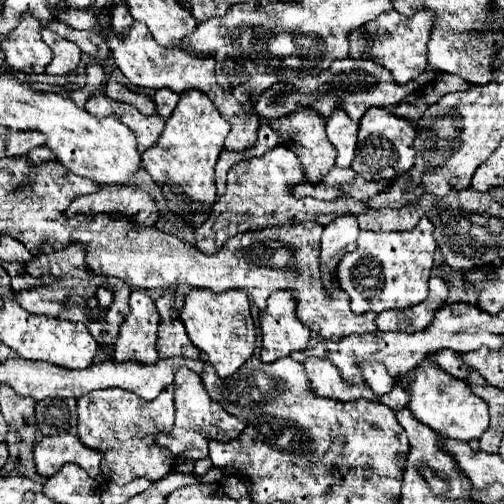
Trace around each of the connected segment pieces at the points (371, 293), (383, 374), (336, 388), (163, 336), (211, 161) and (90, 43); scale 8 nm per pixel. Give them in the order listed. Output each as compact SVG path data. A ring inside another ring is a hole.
M423 217L413 231L405 233L361 231L357 249L343 255L337 265L337 281L349 295L351 309L355 313L381 313L387 309L407 309L427 299L435 249L433 223L427 217Z
M357 363L357 365L361 369L365 383L373 389L377 401L397 385L397 379L387 373L385 365L381 365L381 363Z
M307 359L305 371L311 381L311 389L321 397L331 397L339 401L357 401L357 399L371 399L369 387L365 383L361 385L349 385L343 381L341 371L327 359Z
M161 295L155 303L161 315L161 327L159 327L159 339L157 339L159 355L199 359L201 351L197 351L197 347L193 347L191 339L187 337L185 325L181 323L181 315L173 307L175 305L173 295Z
M189 89L181 93L181 99L173 111L173 115L165 123L165 131L159 141L151 145L143 155L143 167L155 179L155 183L165 185L169 181L177 183L187 197L201 201L205 205L213 205L215 195L215 163L219 153L223 151L223 141L229 133L229 123L219 115L217 107L197 89Z
M51 19L47 23L47 27L53 33L57 33L59 37L73 41L83 53L87 53L97 63L101 63L109 57L109 47L105 43L105 39L101 39L101 35L93 35L93 31L73 31L73 27L65 27L65 23L57 23L55 19Z

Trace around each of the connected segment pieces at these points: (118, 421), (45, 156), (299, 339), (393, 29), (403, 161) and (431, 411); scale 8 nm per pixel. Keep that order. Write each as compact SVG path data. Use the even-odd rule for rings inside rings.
M173 386L166 387L153 401L145 401L131 391L121 389L95 390L79 399L77 413L79 440L89 448L103 451L100 469L112 483L125 485L137 477L159 481L172 471L175 456L168 449L159 447L155 439L159 433L171 433L173 429Z
M47 145L35 147L35 149L27 151L23 157L27 157L33 165L41 165L41 163L47 163L47 161L55 161L55 155L53 155L53 151Z
M277 291L269 297L269 305L261 311L259 327L263 331L261 361L273 363L291 351L307 349L309 327L297 319L297 299L291 291Z
M421 9L413 17L405 17L397 11L389 11L389 13L381 15L381 19L377 19L377 21L379 21L379 27L375 27L377 31L371 33L367 39L373 61L383 65L385 69L389 69L393 79L397 83L405 85L407 81L421 75L421 71L427 65L427 41L429 41L431 29L435 25L435 13L431 9Z
M369 109L359 121L359 137L357 151L351 163L351 169L369 181L391 181L397 175L409 171L415 163L415 129L407 119L401 119L385 109Z
M425 359L421 367L417 367L417 371L409 371L401 375L399 383L409 393L407 407L411 409L413 417L417 417L433 431L441 431L441 435L449 435L451 439L457 441L471 441L471 439L479 439L489 427L487 403L477 399L477 395L471 391L471 387L465 381L445 373L437 363L429 359Z

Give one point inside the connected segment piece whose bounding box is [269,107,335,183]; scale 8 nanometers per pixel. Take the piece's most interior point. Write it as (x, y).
(303, 131)

